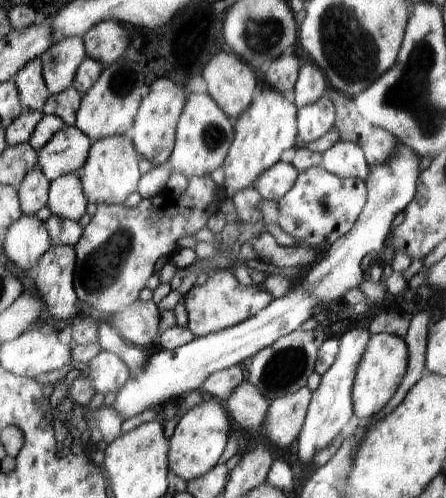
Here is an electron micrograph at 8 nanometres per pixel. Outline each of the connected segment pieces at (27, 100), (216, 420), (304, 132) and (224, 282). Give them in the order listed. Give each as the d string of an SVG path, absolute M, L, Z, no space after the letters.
M43 57L37 58L25 66L15 76L15 79L25 108L46 114L45 108L53 93L45 77Z
M208 397L200 406L189 410L171 439L171 469L186 482L195 481L212 472L222 460L233 432L228 412L218 400Z
M329 90L317 103L299 110L299 137L303 145L318 140L335 126L335 104Z
M220 269L210 274L209 280L204 285L194 286L187 294L186 305L189 312L190 328L198 337L223 331L238 323L243 323L246 318L251 318L258 311L262 311L271 303L271 296L260 290L259 286L240 286L234 278L231 269Z

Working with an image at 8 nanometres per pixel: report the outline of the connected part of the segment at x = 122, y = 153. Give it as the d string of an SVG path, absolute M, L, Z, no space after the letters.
M127 135L106 137L93 143L87 166L82 170L83 188L90 200L96 205L123 205L134 192L139 192L143 179L141 169L142 156L135 142Z

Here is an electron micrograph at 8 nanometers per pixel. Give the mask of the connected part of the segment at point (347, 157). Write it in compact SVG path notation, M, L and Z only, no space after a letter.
M336 141L323 152L320 167L344 179L362 179L365 184L369 175L369 164L362 149L348 141Z

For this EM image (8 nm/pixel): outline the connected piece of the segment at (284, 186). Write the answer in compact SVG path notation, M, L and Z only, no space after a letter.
M280 161L255 180L254 187L264 200L280 200L295 186L299 172L290 163Z

